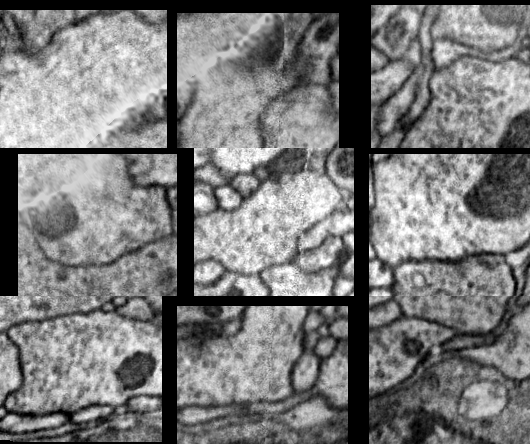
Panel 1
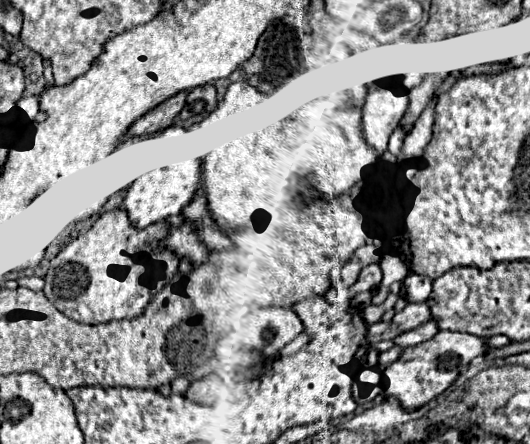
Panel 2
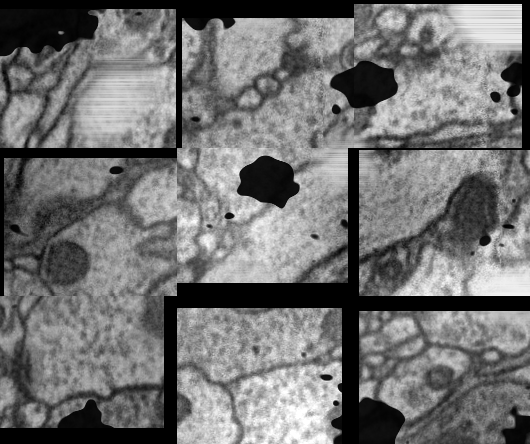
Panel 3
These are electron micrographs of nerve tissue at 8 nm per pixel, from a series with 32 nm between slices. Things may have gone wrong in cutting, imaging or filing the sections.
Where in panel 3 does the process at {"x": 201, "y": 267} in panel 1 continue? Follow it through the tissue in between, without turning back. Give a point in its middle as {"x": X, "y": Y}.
{"x": 390, "y": 22}

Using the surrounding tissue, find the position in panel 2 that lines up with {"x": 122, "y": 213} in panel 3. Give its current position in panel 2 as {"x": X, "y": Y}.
{"x": 118, "y": 221}

